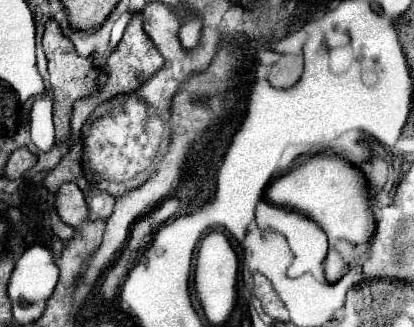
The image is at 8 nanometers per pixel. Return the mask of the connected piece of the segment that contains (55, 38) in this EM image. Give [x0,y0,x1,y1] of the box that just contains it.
[44,20,106,142]

